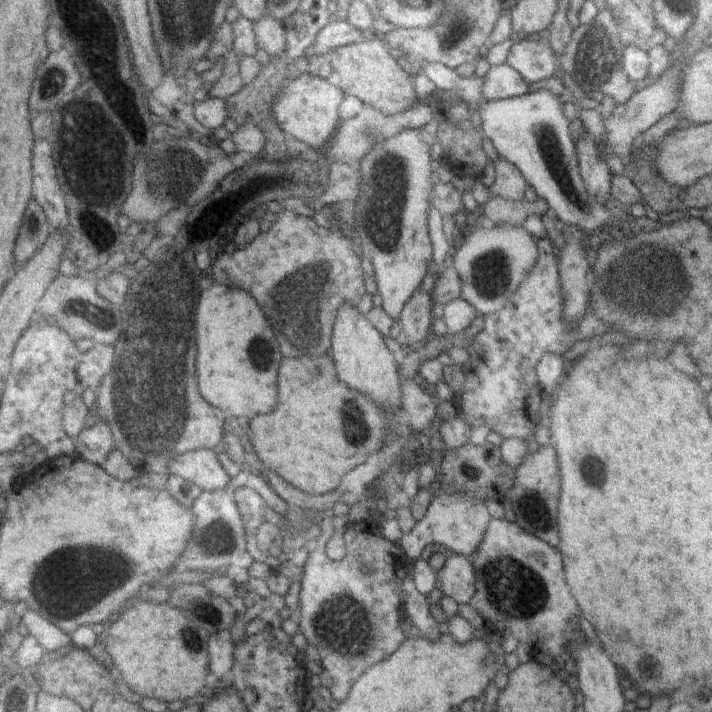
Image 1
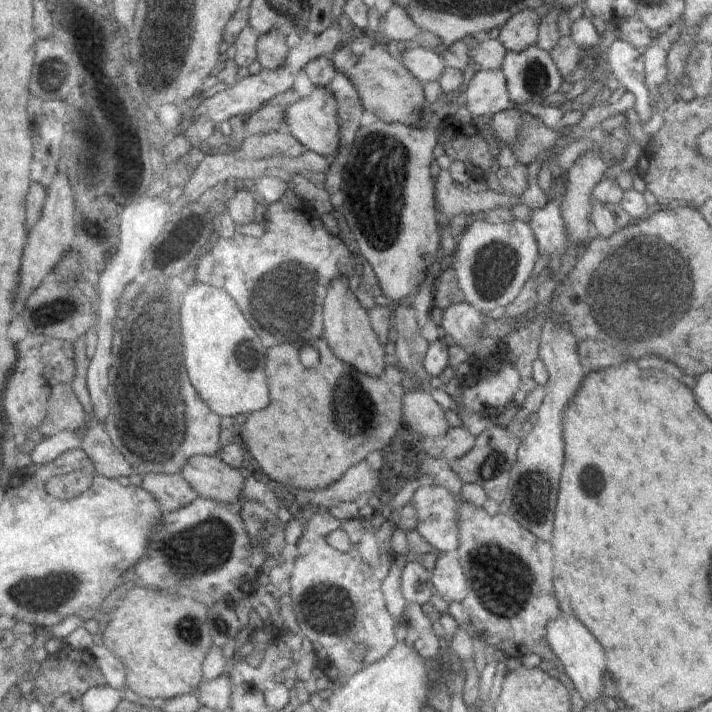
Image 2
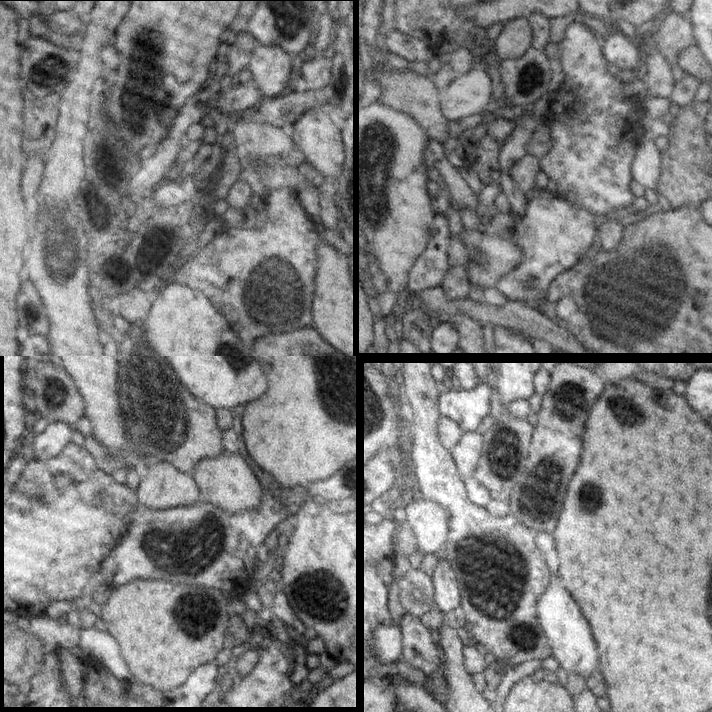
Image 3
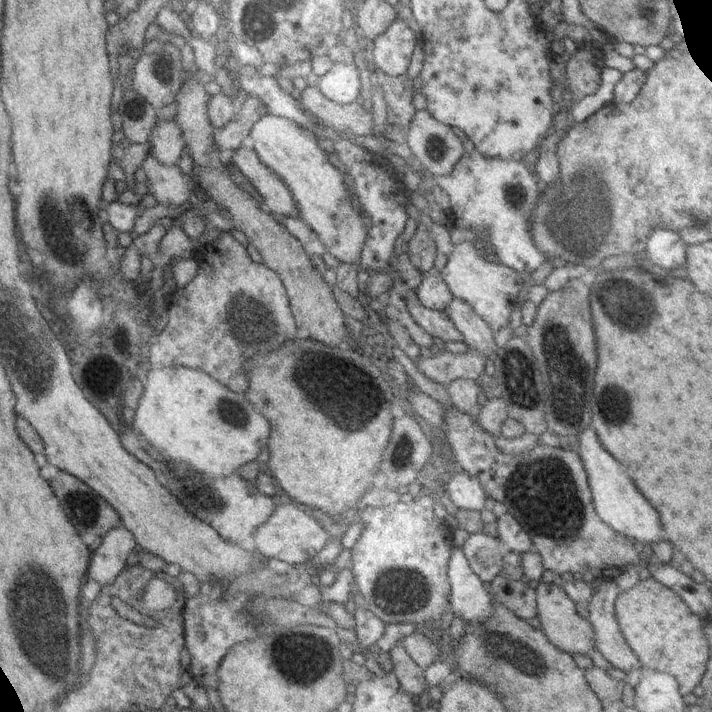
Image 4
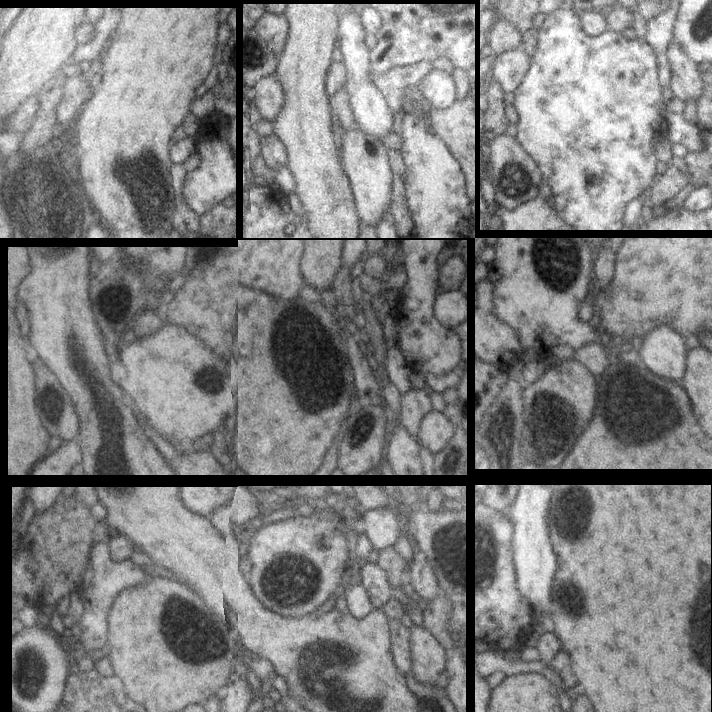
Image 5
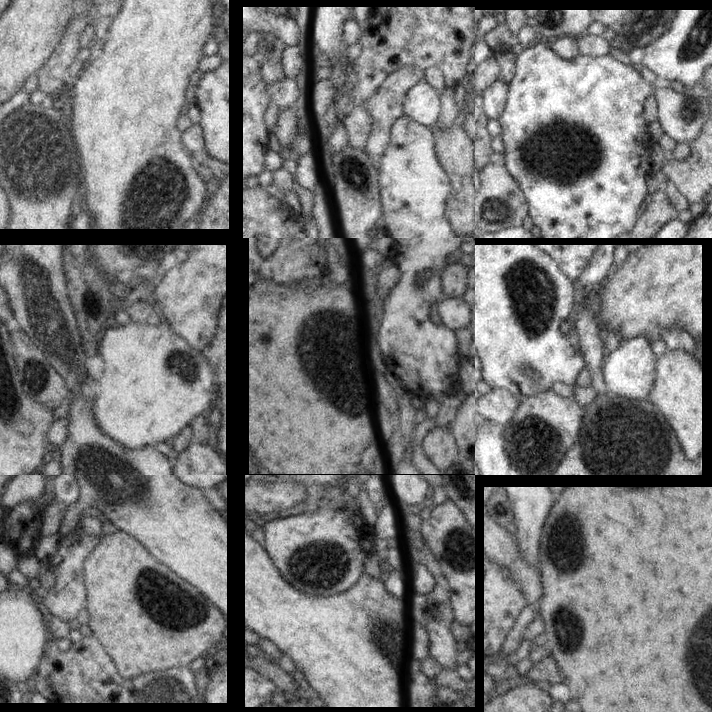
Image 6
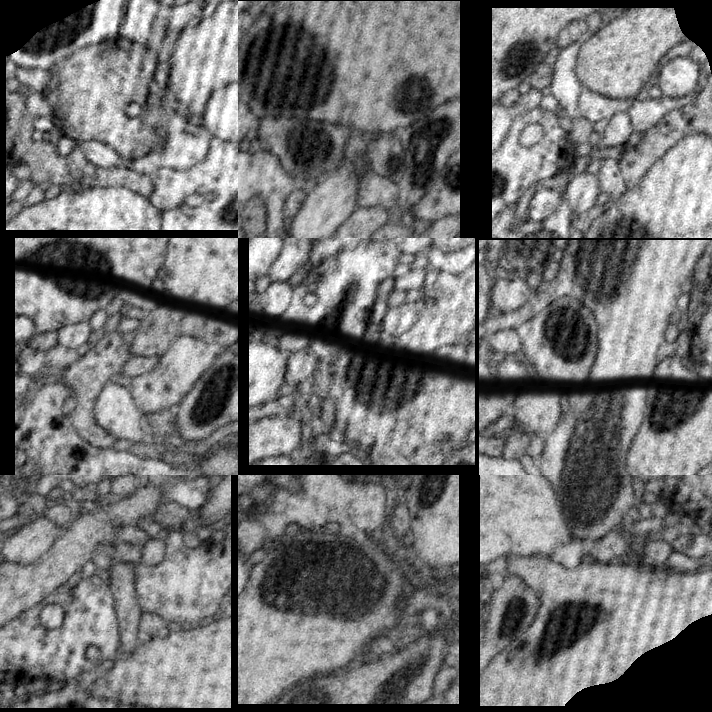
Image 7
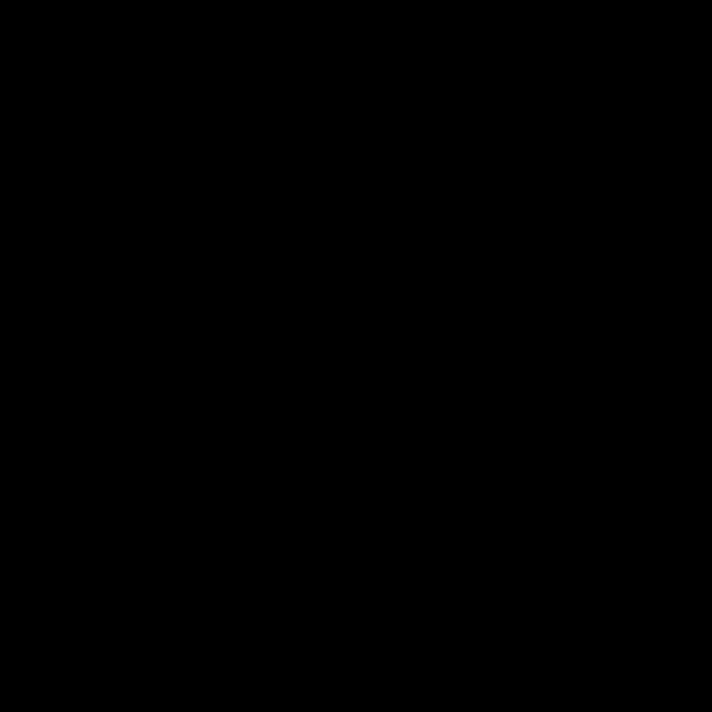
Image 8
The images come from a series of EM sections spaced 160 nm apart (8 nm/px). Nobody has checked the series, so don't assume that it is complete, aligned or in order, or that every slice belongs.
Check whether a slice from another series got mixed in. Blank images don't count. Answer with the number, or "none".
none

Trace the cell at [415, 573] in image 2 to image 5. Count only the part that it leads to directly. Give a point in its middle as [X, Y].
[380, 591]

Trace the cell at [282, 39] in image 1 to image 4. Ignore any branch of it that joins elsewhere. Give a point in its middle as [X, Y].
[168, 144]

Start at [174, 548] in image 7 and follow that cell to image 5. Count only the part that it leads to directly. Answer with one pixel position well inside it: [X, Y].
[208, 187]

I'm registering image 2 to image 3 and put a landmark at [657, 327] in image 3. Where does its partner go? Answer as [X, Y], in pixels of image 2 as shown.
[655, 330]

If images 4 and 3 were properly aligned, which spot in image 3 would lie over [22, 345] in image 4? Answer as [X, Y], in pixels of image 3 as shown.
[50, 217]

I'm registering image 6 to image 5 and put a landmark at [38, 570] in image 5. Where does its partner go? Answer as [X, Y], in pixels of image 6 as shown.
[23, 537]

